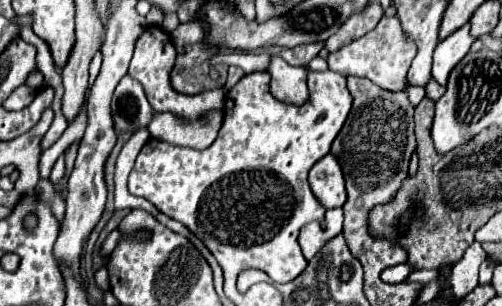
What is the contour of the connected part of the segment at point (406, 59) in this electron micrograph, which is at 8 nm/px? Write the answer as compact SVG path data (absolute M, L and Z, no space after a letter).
M382 16L378 26L364 34L358 40L342 46L336 52L328 54L328 68L342 76L364 76L384 90L406 90L406 72L416 56L414 42L402 32L400 20L396 16Z

